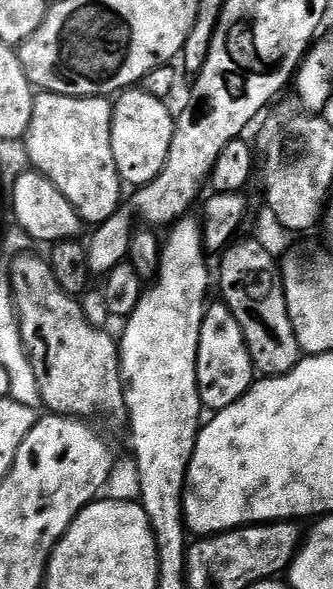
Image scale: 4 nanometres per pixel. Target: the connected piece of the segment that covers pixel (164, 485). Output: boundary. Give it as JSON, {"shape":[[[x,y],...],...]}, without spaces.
{"shape":[[[182,216],[179,217],[178,223],[170,230],[170,235],[164,238],[162,247],[162,259],[158,262],[158,276],[153,279],[152,284],[147,285],[142,291],[142,298],[136,304],[136,308],[130,314],[129,318],[125,319],[122,330],[122,338],[120,337],[120,357],[122,360],[122,384],[126,391],[126,414],[130,422],[138,430],[147,430],[150,434],[138,434],[134,438],[134,462],[138,465],[138,490],[140,501],[152,524],[152,530],[156,536],[156,548],[158,549],[158,569],[166,572],[166,570],[185,571],[186,568],[186,552],[188,549],[188,527],[186,524],[186,513],[182,511],[182,494],[186,490],[186,473],[190,467],[192,460],[192,452],[194,451],[194,440],[196,437],[195,431],[203,425],[204,407],[202,405],[202,397],[200,396],[200,388],[198,387],[198,377],[196,376],[196,356],[200,348],[200,328],[202,321],[206,315],[206,307],[208,305],[208,297],[206,293],[210,290],[210,270],[206,267],[206,257],[208,251],[202,233],[202,224],[197,217]]]}

